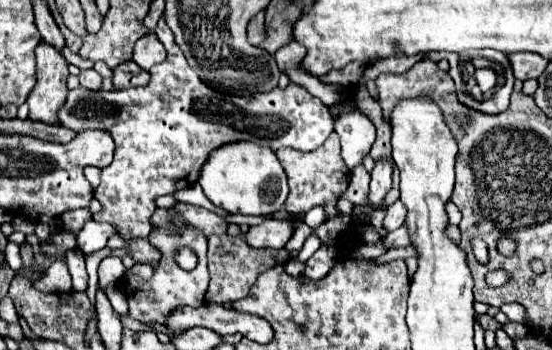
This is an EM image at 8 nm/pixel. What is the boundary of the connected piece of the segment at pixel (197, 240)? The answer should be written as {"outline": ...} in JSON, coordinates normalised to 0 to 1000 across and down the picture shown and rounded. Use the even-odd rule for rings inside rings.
{"outline":[[[330,654],[330,666],[315,666],[315,677],[308,677],[308,666],[272,666],[272,689],[279,689],[279,700],[286,700],[293,723],[275,797],[232,791],[221,803],[221,826],[236,866],[236,906],[257,923],[272,923],[272,917],[293,923],[293,906],[301,906],[308,883],[319,883],[330,871],[362,877],[370,866],[370,837],[377,826],[377,797],[380,797],[373,769],[373,677],[366,677],[366,666],[351,666],[351,654]],[[341,700],[359,734],[359,757],[348,774],[333,774],[315,740],[319,717]]]}

